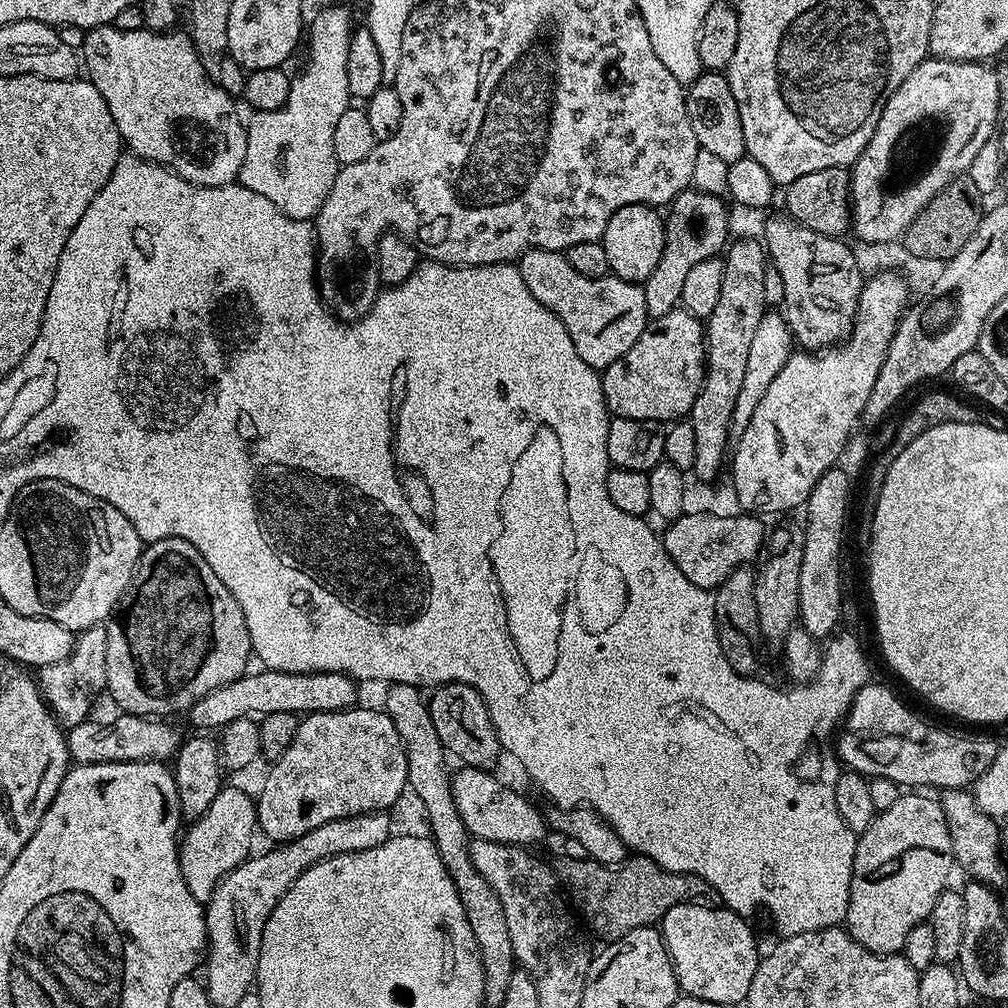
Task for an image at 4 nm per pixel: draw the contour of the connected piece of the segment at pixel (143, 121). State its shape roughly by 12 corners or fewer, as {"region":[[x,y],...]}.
{"region":[[93,28],[123,147],[231,184],[248,129],[191,36]]}

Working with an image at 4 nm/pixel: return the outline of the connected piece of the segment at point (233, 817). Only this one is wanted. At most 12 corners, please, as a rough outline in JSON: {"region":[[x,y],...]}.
{"region":[[221,787],[178,844],[182,878],[207,902],[253,851],[256,800]]}

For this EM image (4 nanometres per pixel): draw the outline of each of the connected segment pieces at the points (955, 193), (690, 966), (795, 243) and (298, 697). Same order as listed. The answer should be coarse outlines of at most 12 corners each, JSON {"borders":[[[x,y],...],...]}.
{"borders":[[[966,178],[952,180],[904,231],[920,260],[947,262],[986,211]],[[708,902],[660,919],[683,995],[743,1005],[762,952]],[[764,224],[801,349],[847,340],[865,277],[843,239]],[[249,671],[186,719],[223,729],[243,716],[342,712],[357,681],[341,672]]]}

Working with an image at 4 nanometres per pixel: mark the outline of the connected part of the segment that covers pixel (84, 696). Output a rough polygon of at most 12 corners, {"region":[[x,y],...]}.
{"region":[[107,627],[87,628],[72,653],[39,669],[61,725],[93,715],[106,688]]}

